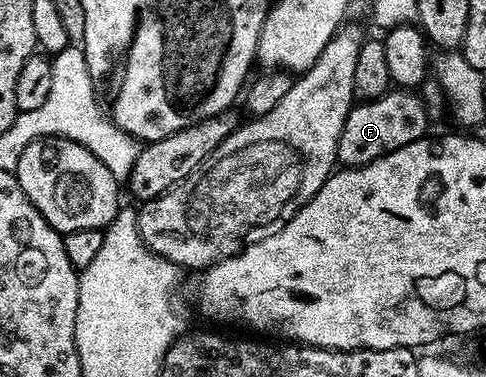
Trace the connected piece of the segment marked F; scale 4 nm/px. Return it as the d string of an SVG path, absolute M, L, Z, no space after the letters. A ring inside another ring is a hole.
M401 87L391 88L375 101L363 101L350 110L344 119L344 131L340 131L337 164L347 169L358 169L372 163L408 143L427 136L426 124L432 118L426 113L426 105L417 92Z

